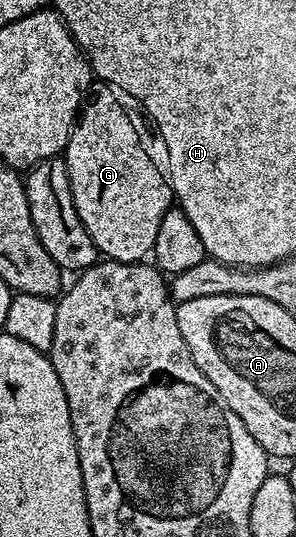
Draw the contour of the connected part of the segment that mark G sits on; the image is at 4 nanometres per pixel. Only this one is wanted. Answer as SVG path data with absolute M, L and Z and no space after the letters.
M105 82L97 86L98 93L83 103L74 121L64 153L72 202L76 202L84 230L105 259L136 264L153 253L160 218L171 207L162 184L164 172L155 157L146 153L133 118L118 101L119 93Z

